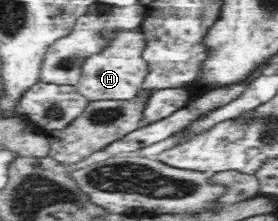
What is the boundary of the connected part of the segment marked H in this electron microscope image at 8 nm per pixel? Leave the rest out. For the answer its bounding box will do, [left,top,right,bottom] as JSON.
[76,28,149,102]

